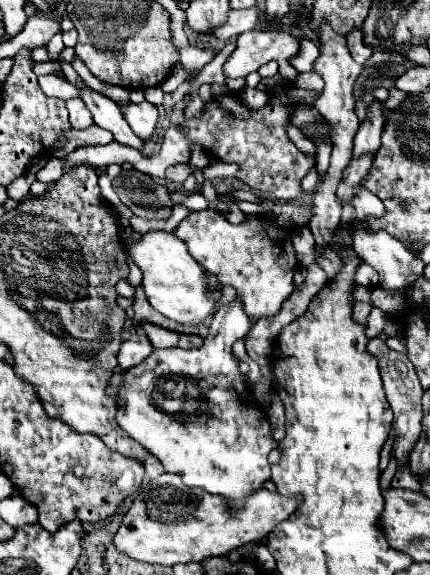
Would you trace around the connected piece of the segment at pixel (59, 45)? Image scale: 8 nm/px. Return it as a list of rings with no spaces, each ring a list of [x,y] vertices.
[[[63,32],[55,34],[55,36],[49,40],[49,44],[47,44],[47,50],[49,50],[49,56],[51,56],[51,60],[57,60],[59,52],[65,48],[65,46],[63,46],[63,42],[61,42],[61,36],[63,36]]]

